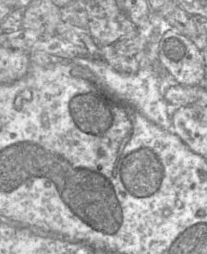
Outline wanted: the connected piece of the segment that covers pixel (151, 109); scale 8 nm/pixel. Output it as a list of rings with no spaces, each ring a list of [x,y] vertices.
[[[140,53],[138,56],[139,70],[135,74],[118,72],[101,57],[80,57],[61,60],[71,60],[75,64],[87,68],[113,95],[122,101],[128,101],[141,115],[159,128],[165,131],[171,131],[171,113],[175,108],[171,108],[167,104],[164,94],[168,88],[177,84],[177,82],[168,72],[164,71],[159,57],[158,60],[150,61],[148,57],[145,57],[145,53]]]

